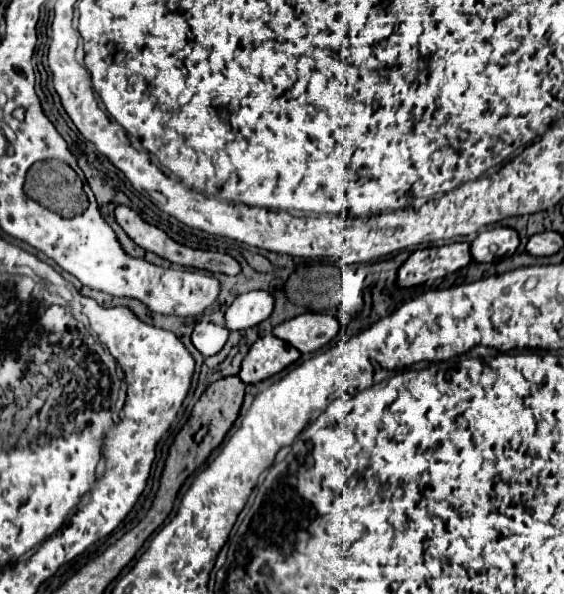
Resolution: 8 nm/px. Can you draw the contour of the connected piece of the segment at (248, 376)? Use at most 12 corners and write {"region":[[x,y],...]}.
{"region":[[275,335],[251,345],[239,379],[265,381],[301,353]]}

